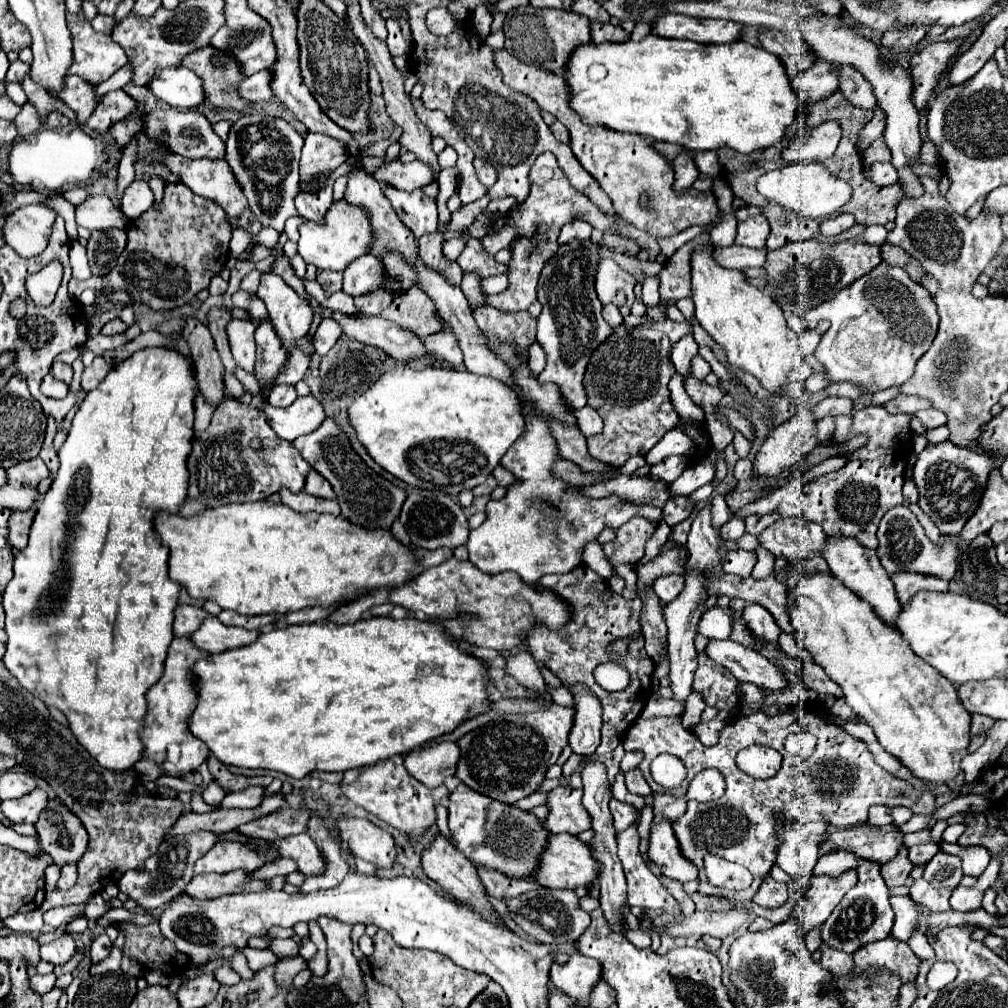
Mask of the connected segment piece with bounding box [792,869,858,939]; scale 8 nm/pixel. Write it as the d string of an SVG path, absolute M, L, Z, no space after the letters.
M856 869L844 871L838 877L830 875L814 875L810 879L810 889L802 901L794 907L794 917L800 919L800 937L804 939L806 933L826 921L832 909L842 901L844 893L850 891L858 883Z

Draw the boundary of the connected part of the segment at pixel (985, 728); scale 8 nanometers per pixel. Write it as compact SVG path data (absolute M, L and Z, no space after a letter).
M978 713L972 715L972 735L988 735L988 731L994 727L994 719L992 717L982 717Z

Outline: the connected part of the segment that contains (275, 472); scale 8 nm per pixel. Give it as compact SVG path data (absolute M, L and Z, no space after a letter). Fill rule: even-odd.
M224 401L214 411L208 431L194 435L194 449L188 457L188 471L188 497L204 503L206 507L220 507L228 503L260 501L280 491L282 487L288 487L292 493L298 494L304 489L306 473L310 473L312 469L290 441L280 439L270 429L262 411L234 401ZM252 437L260 437L264 445L260 457L250 449Z

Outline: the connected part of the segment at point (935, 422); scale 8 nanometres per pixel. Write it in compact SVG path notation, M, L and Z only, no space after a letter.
M924 409L924 411L918 411L914 415L922 421L922 425L926 429L934 429L934 427L940 427L940 425L946 423L946 415L940 413L938 409Z

